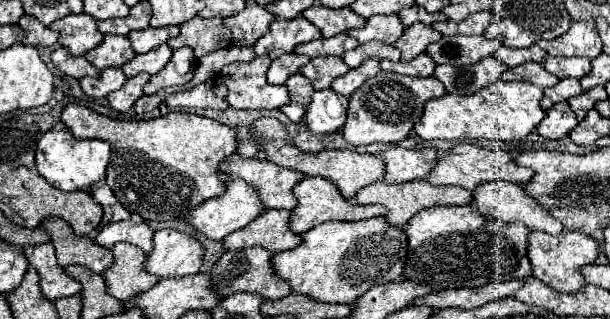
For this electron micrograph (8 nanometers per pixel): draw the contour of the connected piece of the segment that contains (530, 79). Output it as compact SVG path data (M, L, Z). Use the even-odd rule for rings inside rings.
M523 63L521 67L513 67L513 69L507 69L503 75L501 75L503 81L527 81L527 83L533 83L537 87L553 87L559 83L559 79L555 75L551 75L549 71L545 71L541 67L541 63Z

